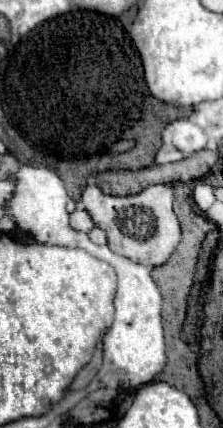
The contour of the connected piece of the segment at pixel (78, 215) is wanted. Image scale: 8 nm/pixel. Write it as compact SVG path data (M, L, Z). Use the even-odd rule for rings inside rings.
M79 206L73 214L71 214L71 228L77 232L89 232L95 224L91 222L91 216Z

